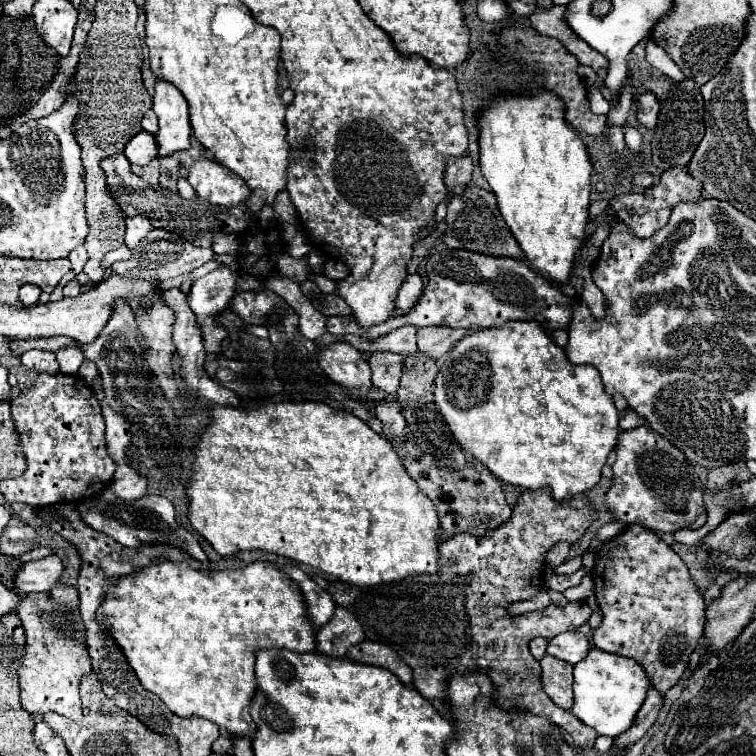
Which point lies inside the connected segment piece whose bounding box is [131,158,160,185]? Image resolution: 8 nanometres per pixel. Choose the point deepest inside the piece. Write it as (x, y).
(150, 173)

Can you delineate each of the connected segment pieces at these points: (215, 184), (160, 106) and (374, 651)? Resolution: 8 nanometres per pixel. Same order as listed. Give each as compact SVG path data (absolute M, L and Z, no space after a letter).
M201 158L199 162L195 162L187 180L195 188L195 192L211 204L233 208L239 204L247 204L247 200L251 198L251 188L241 176L209 158Z
M157 80L153 110L159 118L159 132L155 136L159 144L159 156L189 150L193 130L189 122L187 100L183 98L183 94L165 80Z
M365 640L363 644L359 644L359 652L361 652L363 664L379 666L379 668L393 672L405 686L413 684L411 668L407 664L403 664L403 660L399 660L399 656L395 656L395 650L391 650L387 644Z

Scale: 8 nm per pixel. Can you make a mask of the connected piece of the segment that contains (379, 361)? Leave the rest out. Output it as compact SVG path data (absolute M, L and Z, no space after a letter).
M375 352L369 356L369 364L373 372L373 386L383 392L399 388L401 374L405 368L405 356L391 352Z

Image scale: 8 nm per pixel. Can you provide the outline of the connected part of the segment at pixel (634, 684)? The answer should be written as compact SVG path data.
M591 648L587 658L575 664L575 704L571 712L587 726L591 726L597 734L605 736L621 736L631 728L639 708L643 706L649 690L649 678L645 676L643 666L637 660L611 654L599 648Z

